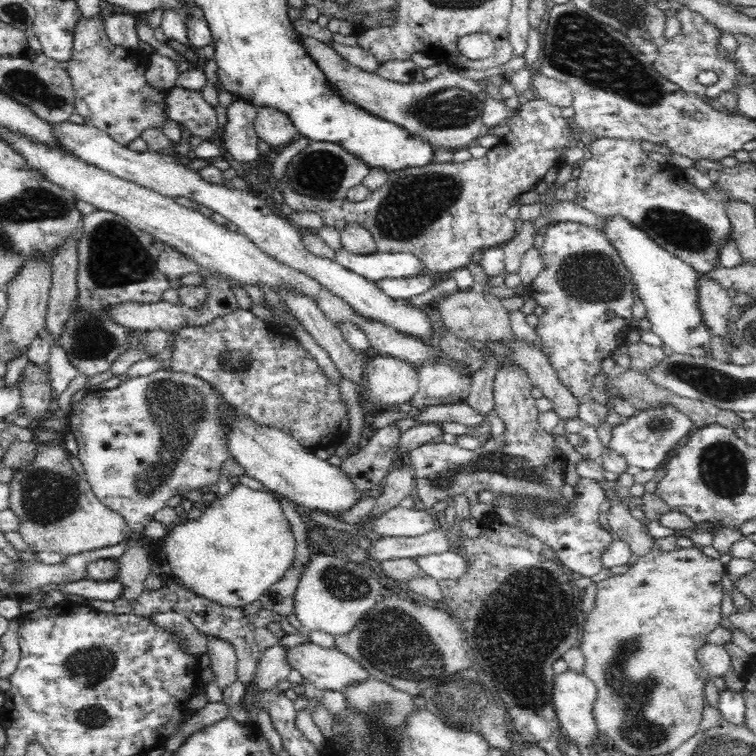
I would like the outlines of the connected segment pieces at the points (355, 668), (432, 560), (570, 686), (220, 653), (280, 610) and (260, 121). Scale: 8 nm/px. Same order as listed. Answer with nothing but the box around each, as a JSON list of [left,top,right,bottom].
[[285,642,372,692],[415,550,468,581],[553,670,599,752],[208,635,238,691],[259,565,307,616],[255,106,298,152]]

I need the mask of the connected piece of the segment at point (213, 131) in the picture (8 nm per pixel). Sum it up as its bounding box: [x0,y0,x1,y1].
[166,86,220,139]

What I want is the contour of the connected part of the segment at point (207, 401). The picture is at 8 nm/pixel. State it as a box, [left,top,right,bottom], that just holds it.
[66,368,236,536]

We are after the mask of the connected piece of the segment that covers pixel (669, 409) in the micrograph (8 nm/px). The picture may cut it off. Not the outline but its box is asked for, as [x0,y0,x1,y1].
[610,404,694,472]

